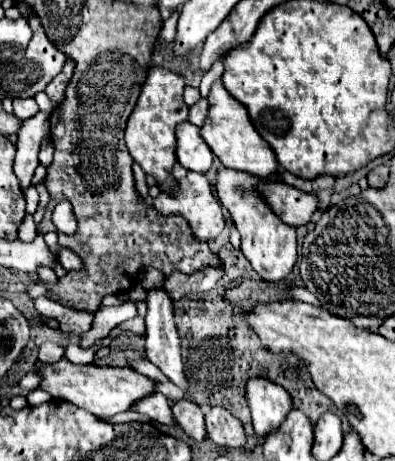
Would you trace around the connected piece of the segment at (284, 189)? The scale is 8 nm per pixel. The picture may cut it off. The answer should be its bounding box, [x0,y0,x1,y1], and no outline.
[258,182,318,226]

